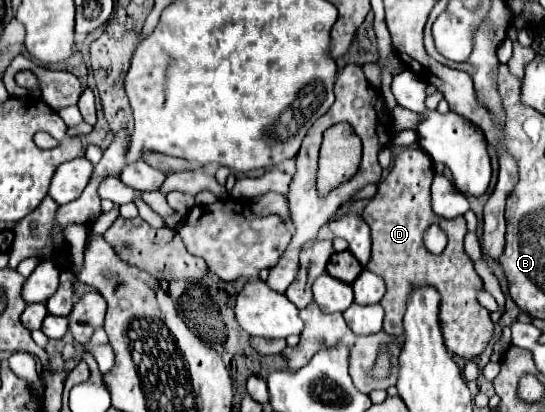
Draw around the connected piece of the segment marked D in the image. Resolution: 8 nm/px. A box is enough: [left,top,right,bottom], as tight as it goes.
[363,147,493,359]

